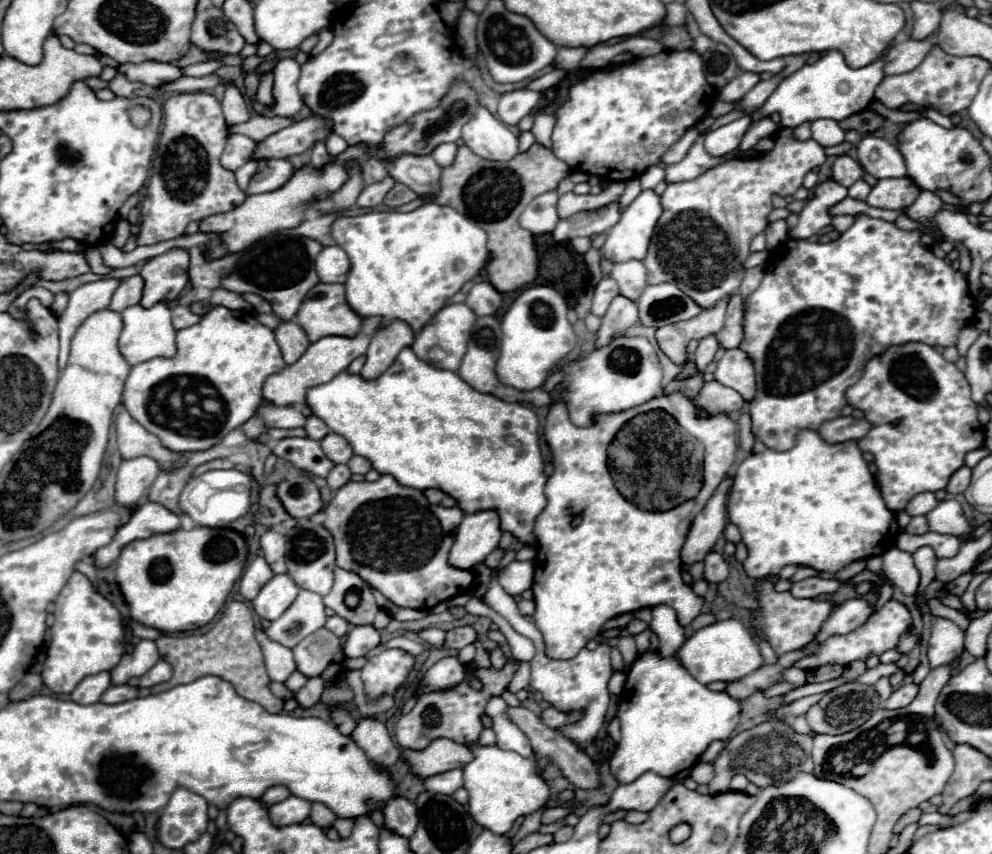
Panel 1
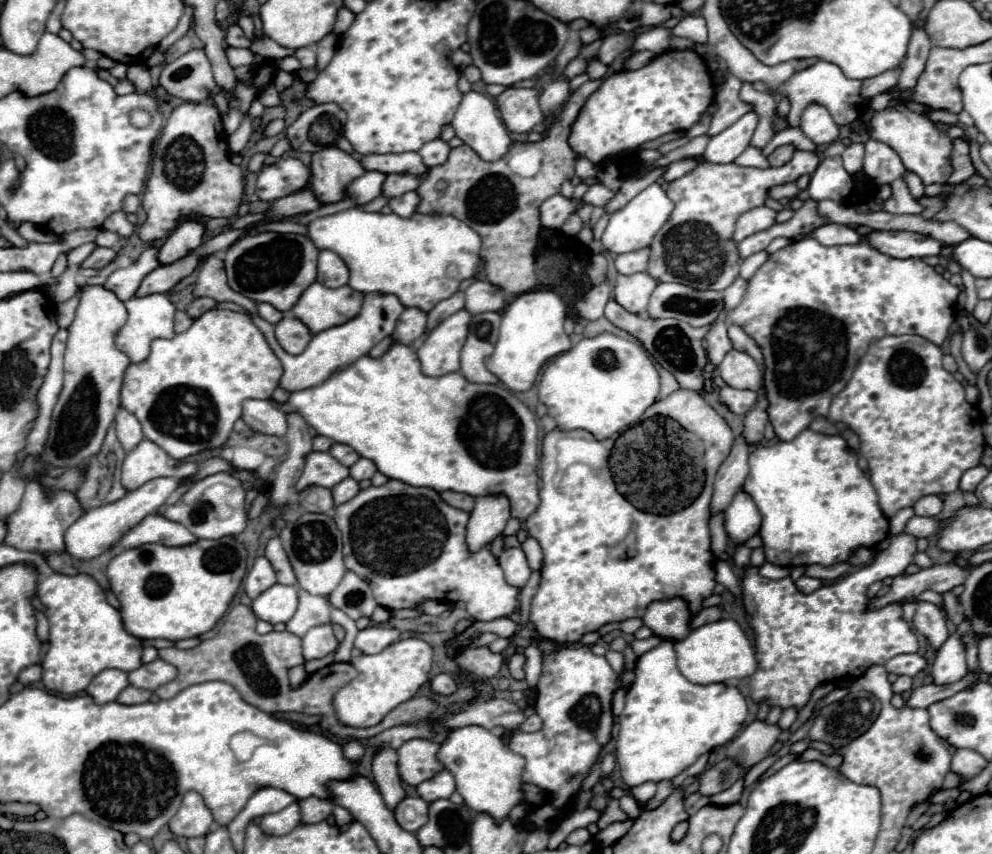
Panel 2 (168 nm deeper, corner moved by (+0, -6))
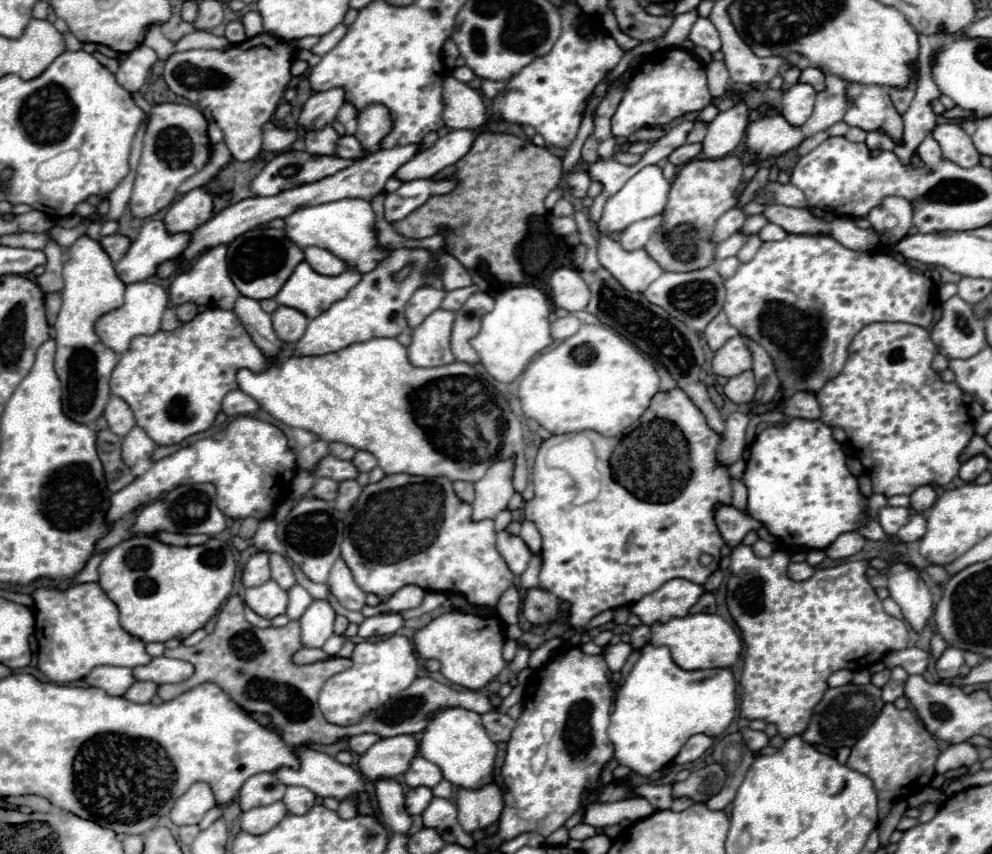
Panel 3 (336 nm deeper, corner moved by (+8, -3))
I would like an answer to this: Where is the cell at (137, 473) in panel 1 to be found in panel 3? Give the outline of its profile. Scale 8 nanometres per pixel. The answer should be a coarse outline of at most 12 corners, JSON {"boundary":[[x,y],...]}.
{"boundary":[[133,427],[121,445],[125,465],[133,467],[155,451],[153,439]]}

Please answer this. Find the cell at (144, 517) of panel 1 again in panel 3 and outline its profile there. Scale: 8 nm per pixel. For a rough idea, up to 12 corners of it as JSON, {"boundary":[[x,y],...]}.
{"boundary":[[153,533],[167,545],[201,545],[207,535]]}

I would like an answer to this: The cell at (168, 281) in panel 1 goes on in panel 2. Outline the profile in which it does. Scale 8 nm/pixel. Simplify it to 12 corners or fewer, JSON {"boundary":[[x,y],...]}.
{"boundary":[[187,218],[165,238],[161,264],[193,252],[205,224]]}

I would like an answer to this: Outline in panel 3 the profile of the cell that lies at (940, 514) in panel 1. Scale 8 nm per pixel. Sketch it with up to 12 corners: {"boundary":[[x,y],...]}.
{"boundary":[[883,507],[879,523],[889,535],[911,519],[907,507]]}

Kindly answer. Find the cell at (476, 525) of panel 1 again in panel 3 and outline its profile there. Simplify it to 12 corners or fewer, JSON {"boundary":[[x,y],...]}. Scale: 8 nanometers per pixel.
{"boundary":[[513,463],[475,483],[473,521],[495,519],[513,497]]}

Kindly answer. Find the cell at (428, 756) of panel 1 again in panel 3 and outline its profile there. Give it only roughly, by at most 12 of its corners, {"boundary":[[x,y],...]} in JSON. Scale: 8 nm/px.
{"boundary":[[413,735],[377,741],[359,759],[375,781],[409,769],[419,745]]}

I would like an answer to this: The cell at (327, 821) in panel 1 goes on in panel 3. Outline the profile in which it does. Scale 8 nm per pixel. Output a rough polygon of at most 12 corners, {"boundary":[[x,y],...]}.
{"boundary":[[287,787],[289,813],[305,815],[315,795],[305,787]]}

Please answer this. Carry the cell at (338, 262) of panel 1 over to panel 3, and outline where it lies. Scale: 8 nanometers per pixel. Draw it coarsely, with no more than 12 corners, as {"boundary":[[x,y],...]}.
{"boundary":[[305,247],[305,261],[321,275],[341,275],[347,267],[321,247]]}

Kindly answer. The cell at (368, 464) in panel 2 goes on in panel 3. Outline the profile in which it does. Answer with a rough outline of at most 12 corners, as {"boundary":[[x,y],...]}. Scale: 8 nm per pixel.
{"boundary":[[357,451],[353,465],[357,471],[371,471],[377,459],[367,451]]}

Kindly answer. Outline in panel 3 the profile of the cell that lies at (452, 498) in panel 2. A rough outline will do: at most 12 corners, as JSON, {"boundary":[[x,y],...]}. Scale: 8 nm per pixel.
{"boundary":[[455,481],[453,491],[461,501],[471,503],[473,483]]}

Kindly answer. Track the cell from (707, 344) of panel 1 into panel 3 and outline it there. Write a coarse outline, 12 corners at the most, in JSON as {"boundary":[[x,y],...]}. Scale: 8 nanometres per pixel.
{"boundary":[[719,313],[703,331],[711,351],[737,337],[737,329]]}

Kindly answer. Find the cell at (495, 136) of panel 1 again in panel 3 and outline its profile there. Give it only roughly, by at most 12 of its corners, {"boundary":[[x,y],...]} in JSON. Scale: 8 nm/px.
{"boundary":[[455,77],[443,83],[449,129],[487,125],[481,95]]}

